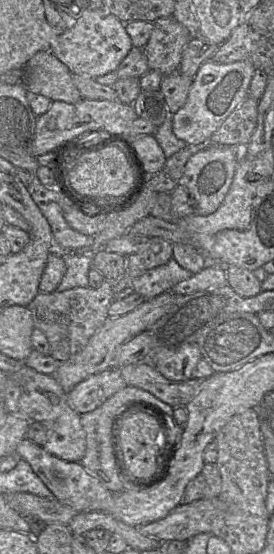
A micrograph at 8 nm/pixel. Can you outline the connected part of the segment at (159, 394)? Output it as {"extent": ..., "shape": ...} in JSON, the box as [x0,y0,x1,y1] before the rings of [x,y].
{"extent":[119,361,205,408],"shape":[[[149,361],[122,366],[119,370],[127,386],[143,389],[173,408],[186,406],[205,380],[192,377],[182,382],[170,381]]]}

